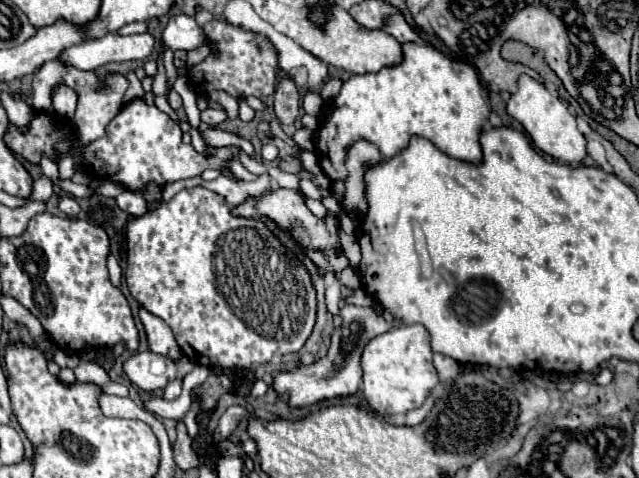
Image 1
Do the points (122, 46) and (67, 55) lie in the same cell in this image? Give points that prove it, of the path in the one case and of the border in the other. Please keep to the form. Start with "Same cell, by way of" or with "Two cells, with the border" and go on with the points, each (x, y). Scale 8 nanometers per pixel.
Same cell, by way of (94, 53)

